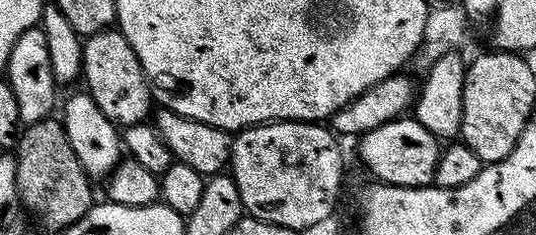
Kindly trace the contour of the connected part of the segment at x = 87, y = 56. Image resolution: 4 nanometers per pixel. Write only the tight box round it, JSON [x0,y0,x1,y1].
[81,28,151,128]

